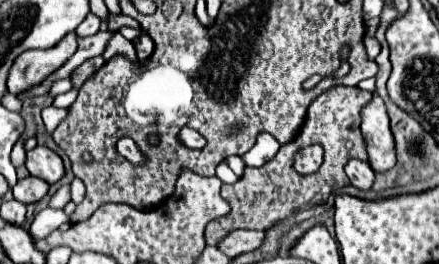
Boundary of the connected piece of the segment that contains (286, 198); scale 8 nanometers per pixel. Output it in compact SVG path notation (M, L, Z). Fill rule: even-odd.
M333 86L333 88L325 90L323 94L319 94L307 110L307 118L301 128L299 142L287 144L283 150L279 150L275 154L275 158L271 162L267 162L267 166L245 168L243 176L235 184L223 184L221 196L231 206L231 212L221 218L215 218L207 224L207 228L205 228L207 244L215 246L225 234L229 234L231 230L237 230L237 228L267 230L273 222L277 222L301 208L309 208L313 204L325 202L329 198L333 186L339 188L339 186L349 184L349 178L343 170L347 160L349 158L367 160L365 140L359 130L359 124L361 124L359 112L361 112L361 106L365 106L369 100L371 100L371 92L361 90L359 86ZM309 144L321 144L325 150L325 160L315 174L301 176L293 168L293 154L301 146L309 146Z

